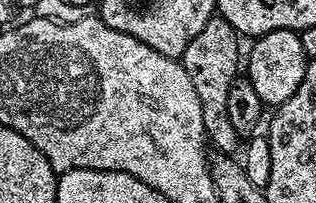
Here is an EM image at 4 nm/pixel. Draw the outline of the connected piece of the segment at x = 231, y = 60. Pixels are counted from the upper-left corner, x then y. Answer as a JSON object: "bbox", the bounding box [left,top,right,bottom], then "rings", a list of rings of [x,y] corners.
{"bbox":[180,17,240,156],"rings":[[[220,17],[210,19],[192,41],[188,41],[188,49],[180,57],[184,65],[184,73],[192,80],[196,89],[196,97],[200,97],[200,109],[204,117],[204,129],[209,146],[223,155],[237,156],[240,137],[236,129],[232,129],[232,121],[228,118],[228,89],[232,89],[235,79],[240,75],[240,59],[238,63],[237,31]]]}

